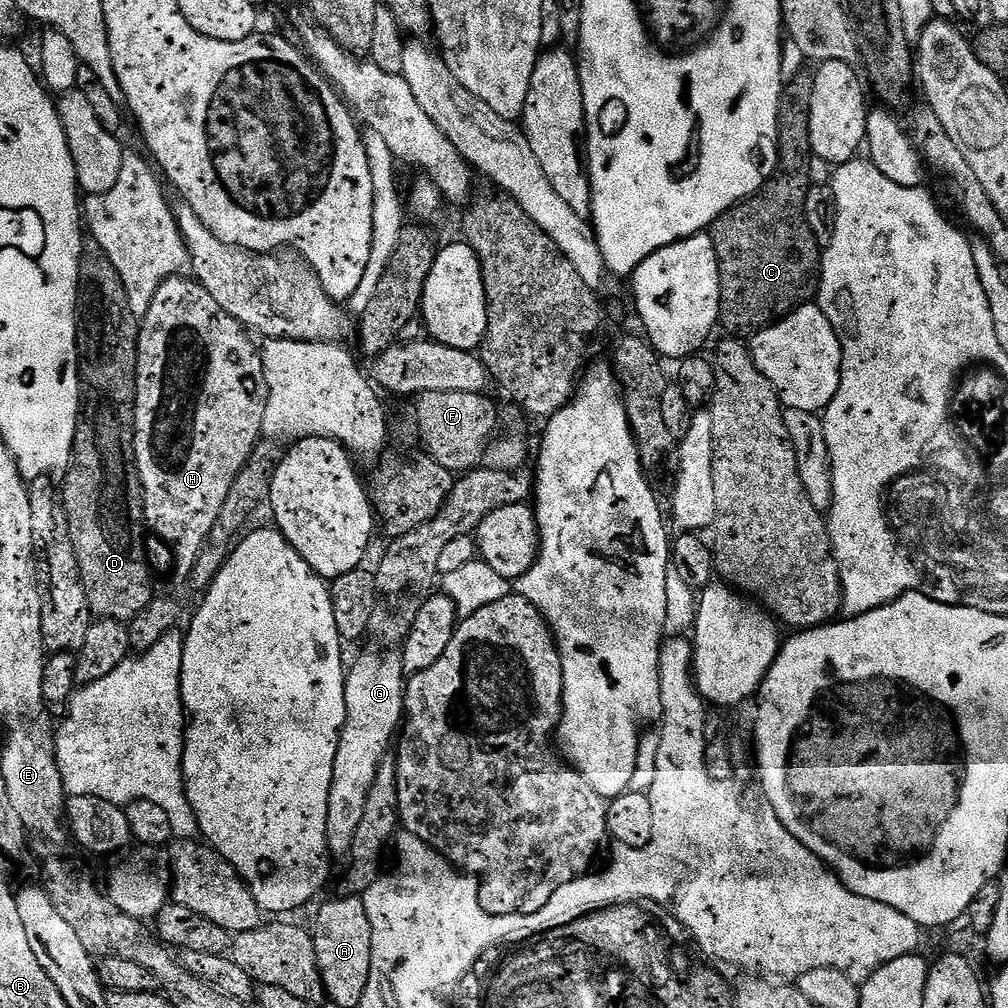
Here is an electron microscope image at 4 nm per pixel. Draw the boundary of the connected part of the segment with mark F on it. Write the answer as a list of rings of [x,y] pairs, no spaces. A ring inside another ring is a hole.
[[[422,392],[415,397],[416,428],[420,431],[421,442],[424,443],[423,451],[453,474],[471,472],[484,459],[484,449],[490,443],[492,427],[496,424],[496,404],[486,397],[487,395],[479,392]]]

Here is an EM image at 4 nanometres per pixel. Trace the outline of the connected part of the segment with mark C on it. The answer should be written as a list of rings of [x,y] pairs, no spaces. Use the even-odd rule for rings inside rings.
[[[801,71],[791,77],[780,89],[778,118],[776,119],[776,169],[752,196],[747,196],[733,208],[727,208],[715,222],[710,235],[720,267],[720,323],[725,333],[736,338],[751,338],[756,333],[775,324],[777,320],[815,301],[820,291],[820,262],[822,245],[814,238],[810,222],[806,222],[806,194],[810,183],[808,165],[812,156],[810,142],[810,102],[812,101],[812,76]]]

